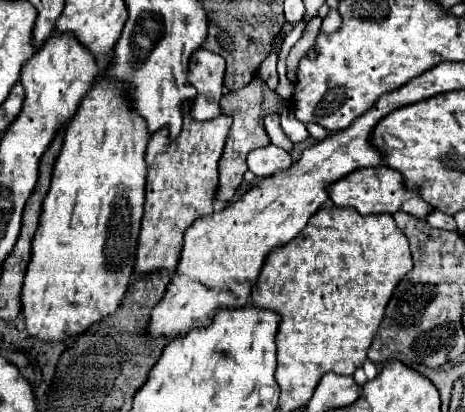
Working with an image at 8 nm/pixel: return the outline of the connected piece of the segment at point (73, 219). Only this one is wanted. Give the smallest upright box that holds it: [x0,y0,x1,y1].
[22,82,148,342]

